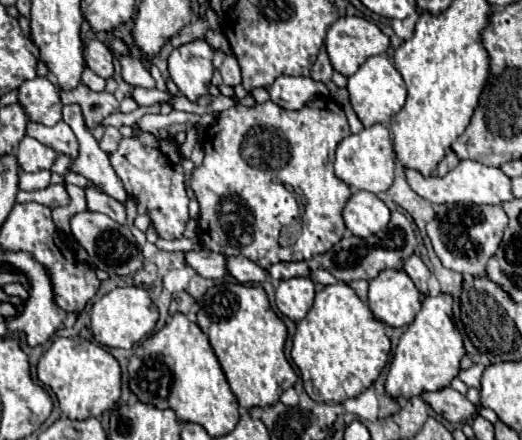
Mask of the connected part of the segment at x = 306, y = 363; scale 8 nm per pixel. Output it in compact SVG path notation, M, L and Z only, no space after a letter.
M336 283L316 293L312 309L296 325L290 357L300 369L306 393L314 401L344 403L346 399L368 389L378 379L388 361L388 353L390 339L386 335L386 325L372 317L368 305L362 303L346 283Z

